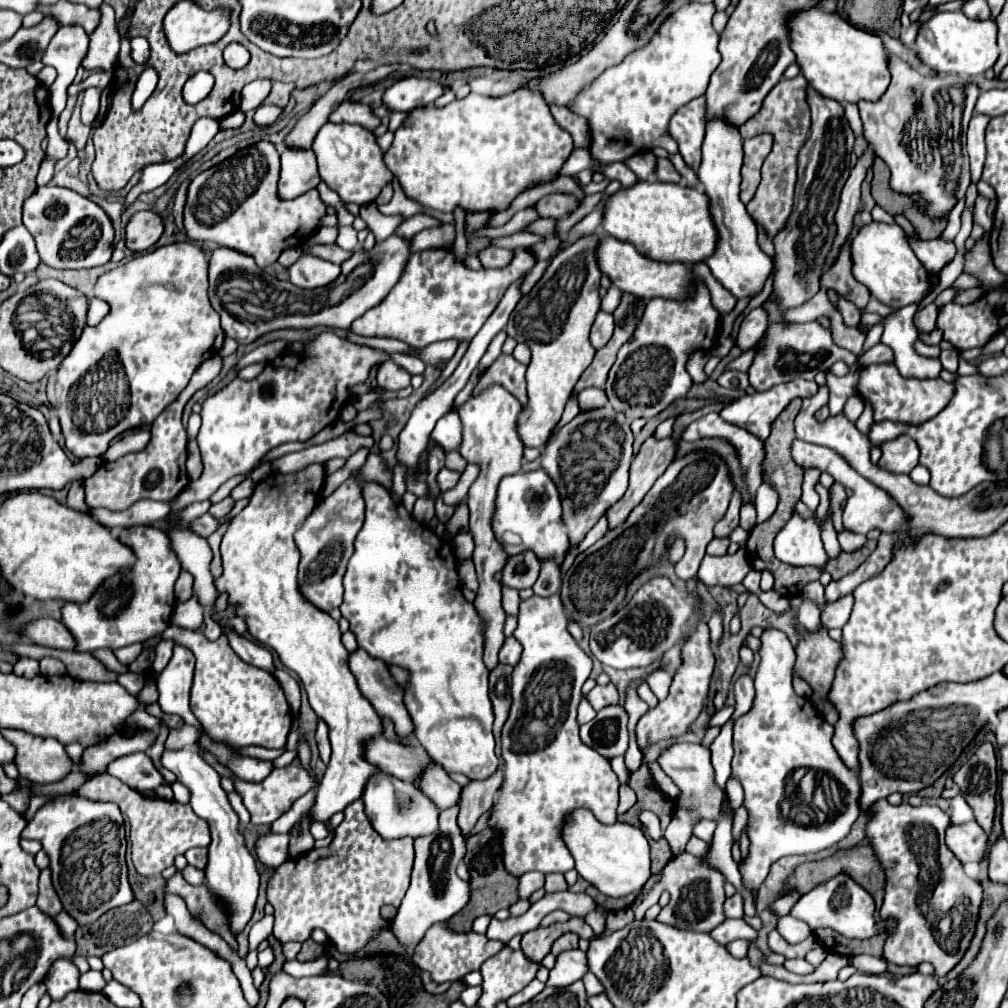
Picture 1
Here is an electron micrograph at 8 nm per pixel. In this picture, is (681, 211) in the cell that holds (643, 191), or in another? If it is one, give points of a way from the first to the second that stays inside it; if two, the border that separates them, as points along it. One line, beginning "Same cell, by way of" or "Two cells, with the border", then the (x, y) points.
Same cell, by way of (670, 192)

